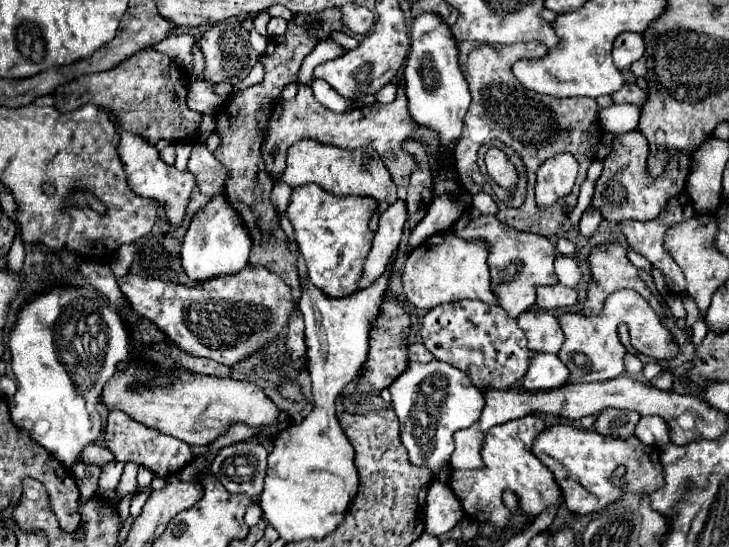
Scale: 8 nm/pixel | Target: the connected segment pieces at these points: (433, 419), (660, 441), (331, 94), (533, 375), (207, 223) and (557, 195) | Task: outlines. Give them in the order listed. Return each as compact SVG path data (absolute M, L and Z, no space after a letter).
M438 360L428 364L410 362L408 370L388 390L392 394L392 408L400 420L400 438L408 450L408 458L412 464L428 468L436 480L442 470L450 468L450 456L454 452L452 434L472 426L480 418L484 408L482 392L464 372Z
M644 416L634 428L634 436L650 446L664 446L670 442L668 424L664 424L660 416Z
M314 80L312 84L312 90L314 90L314 96L320 100L320 104L324 104L326 108L334 110L334 112L348 112L354 108L354 102L352 100L346 100L346 98L340 98L340 94L336 90L332 90L326 82L322 80Z
M534 354L524 374L526 390L554 390L568 384L568 368L554 354Z
M224 196L212 198L204 208L200 208L184 236L182 248L180 248L180 260L186 276L192 282L204 282L220 276L230 276L240 272L248 264L252 240L248 232L244 232L244 224L240 216L232 210L232 206L226 202Z
M558 154L546 160L540 166L538 182L542 184L542 192L538 194L538 202L542 206L550 206L558 202L562 196L570 194L578 176L578 162L570 154Z

